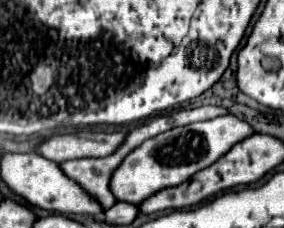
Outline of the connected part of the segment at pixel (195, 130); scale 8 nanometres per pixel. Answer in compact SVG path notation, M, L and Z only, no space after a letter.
M222 115L202 123L174 127L152 139L146 139L114 169L110 177L112 195L116 197L116 201L138 205L152 193L164 187L180 185L196 171L212 165L214 161L218 161L220 155L224 155L236 141L242 141L246 135L252 135L252 127L248 123L236 119L234 115Z

